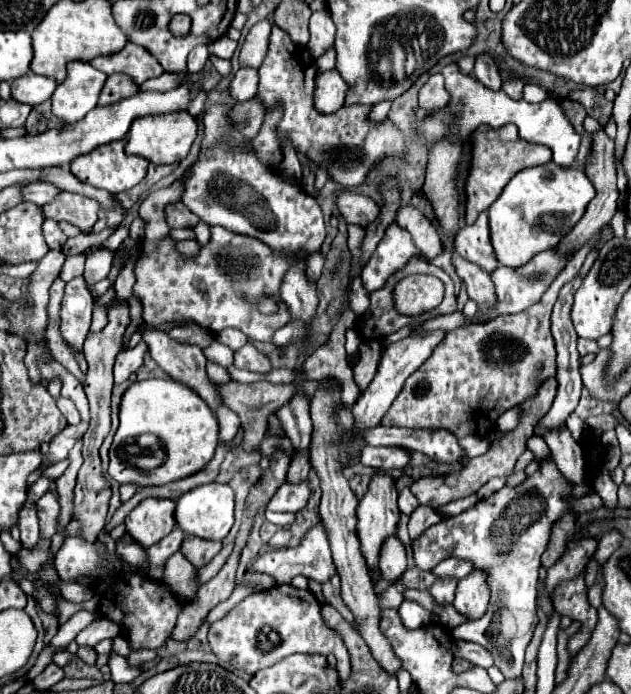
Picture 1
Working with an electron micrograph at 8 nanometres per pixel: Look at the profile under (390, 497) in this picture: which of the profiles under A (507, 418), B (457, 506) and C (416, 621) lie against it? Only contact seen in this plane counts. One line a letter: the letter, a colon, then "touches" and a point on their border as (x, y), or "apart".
A: apart
B: apart
C: apart

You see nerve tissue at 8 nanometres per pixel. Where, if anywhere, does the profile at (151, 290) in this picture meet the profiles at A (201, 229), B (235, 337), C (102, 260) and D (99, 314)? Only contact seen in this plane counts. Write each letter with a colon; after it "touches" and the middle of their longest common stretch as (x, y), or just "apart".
A: touches (209, 238)
B: touches (234, 328)
C: apart
D: apart

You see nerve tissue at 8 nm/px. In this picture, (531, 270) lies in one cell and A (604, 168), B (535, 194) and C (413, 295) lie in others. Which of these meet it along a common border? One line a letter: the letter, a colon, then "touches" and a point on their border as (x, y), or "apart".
A: touches (563, 250)
B: touches (530, 259)
C: apart

